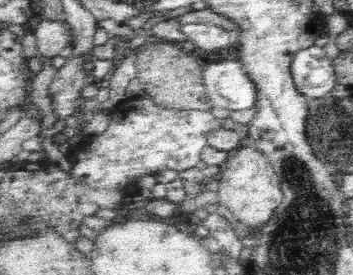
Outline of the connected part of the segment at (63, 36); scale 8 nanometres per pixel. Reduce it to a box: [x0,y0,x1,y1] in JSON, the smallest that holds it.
[34,17,73,58]

